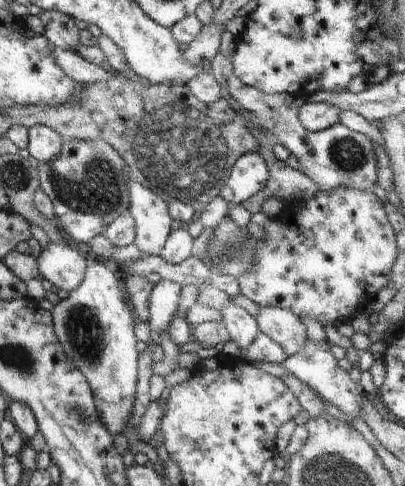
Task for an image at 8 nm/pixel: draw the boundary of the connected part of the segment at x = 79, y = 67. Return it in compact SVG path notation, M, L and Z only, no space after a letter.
M52 44L51 53L54 62L63 70L63 73L82 85L107 81L120 76L119 73L113 73L114 70L107 71L100 65L93 65L92 62L89 62L80 53L73 50L63 49Z

